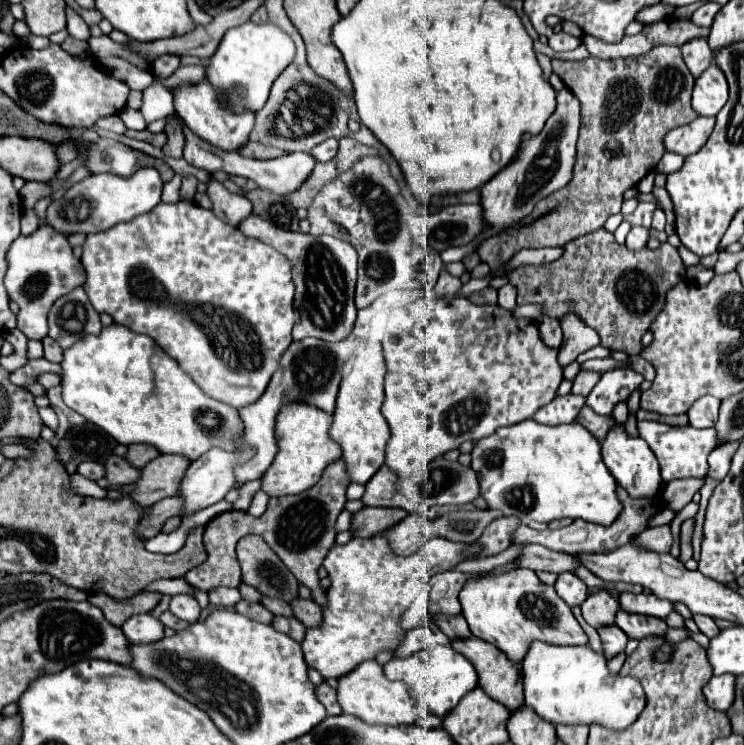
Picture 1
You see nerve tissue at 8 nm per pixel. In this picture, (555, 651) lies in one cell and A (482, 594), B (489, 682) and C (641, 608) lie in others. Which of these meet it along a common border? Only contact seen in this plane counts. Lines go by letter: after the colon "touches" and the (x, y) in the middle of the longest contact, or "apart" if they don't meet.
A: touches (552, 643)
B: touches (522, 683)
C: apart

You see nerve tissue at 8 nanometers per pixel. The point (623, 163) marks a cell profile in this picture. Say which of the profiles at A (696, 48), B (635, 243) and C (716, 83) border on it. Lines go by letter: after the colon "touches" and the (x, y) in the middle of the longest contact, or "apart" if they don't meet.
A: touches (690, 72)
B: apart
C: touches (691, 97)

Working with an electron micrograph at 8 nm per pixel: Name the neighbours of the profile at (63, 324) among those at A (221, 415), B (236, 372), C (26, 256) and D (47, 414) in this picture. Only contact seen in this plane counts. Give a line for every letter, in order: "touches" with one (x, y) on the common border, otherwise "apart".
A: touches (84, 339)
B: touches (89, 301)
C: touches (53, 304)
D: apart

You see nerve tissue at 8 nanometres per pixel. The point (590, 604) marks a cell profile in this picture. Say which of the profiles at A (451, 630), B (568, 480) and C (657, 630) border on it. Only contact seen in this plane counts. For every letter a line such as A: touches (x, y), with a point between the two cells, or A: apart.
A: apart
B: apart
C: touches (616, 615)

